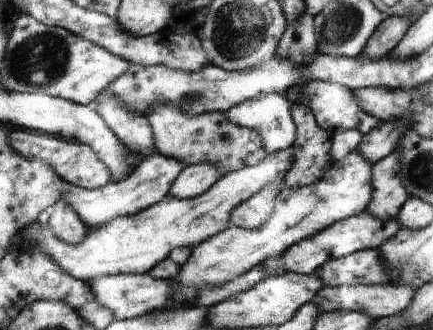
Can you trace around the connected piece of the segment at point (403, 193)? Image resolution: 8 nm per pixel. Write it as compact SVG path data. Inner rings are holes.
M396 150L387 158L371 165L374 193L367 211L376 219L397 219L400 208L410 196L403 186L402 160Z

